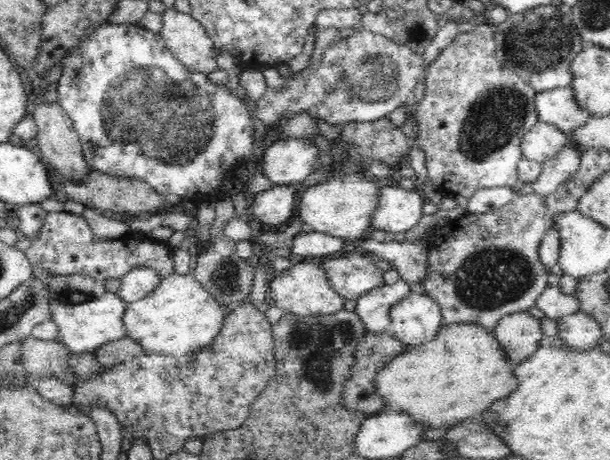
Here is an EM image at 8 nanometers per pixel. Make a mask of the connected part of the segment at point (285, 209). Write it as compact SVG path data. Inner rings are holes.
M296 183L274 184L273 188L253 198L254 215L264 224L278 225L288 222L297 213L301 194Z

